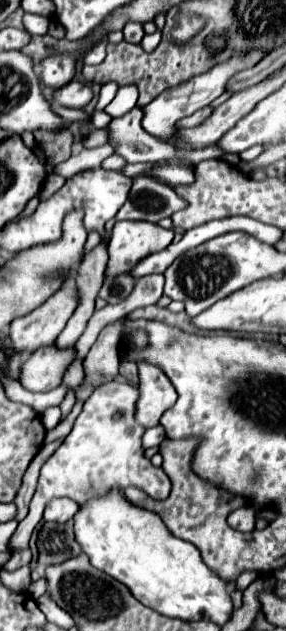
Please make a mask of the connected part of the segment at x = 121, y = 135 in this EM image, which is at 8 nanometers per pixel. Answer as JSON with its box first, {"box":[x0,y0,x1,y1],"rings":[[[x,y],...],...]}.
{"box":[109,108,179,162],"rings":[[[133,108],[123,118],[111,120],[109,144],[115,148],[115,154],[123,156],[127,162],[157,162],[167,156],[179,156],[175,148],[167,142],[155,140],[141,126],[141,108]]]}

